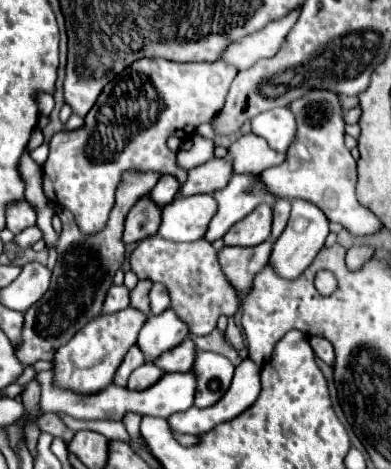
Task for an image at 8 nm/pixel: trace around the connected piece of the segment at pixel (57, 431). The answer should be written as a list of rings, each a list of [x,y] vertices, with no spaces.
[[[45,413],[34,419],[34,422],[39,425],[41,432],[47,432],[55,437],[62,438],[68,443],[75,433],[70,430],[59,416],[54,413]]]

